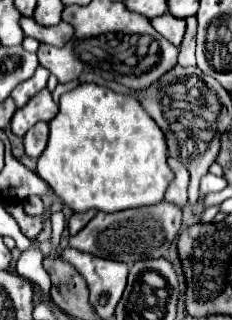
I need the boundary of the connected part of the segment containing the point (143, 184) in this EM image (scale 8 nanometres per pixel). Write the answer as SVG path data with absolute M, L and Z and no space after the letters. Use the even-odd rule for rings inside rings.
M81 83L59 99L59 113L49 121L49 143L37 161L37 175L49 183L49 187L61 197L71 211L105 211L115 213L131 207L155 205L163 201L163 195L173 179L167 165L167 145L161 129L141 103L129 95L119 95L107 87L95 83Z

